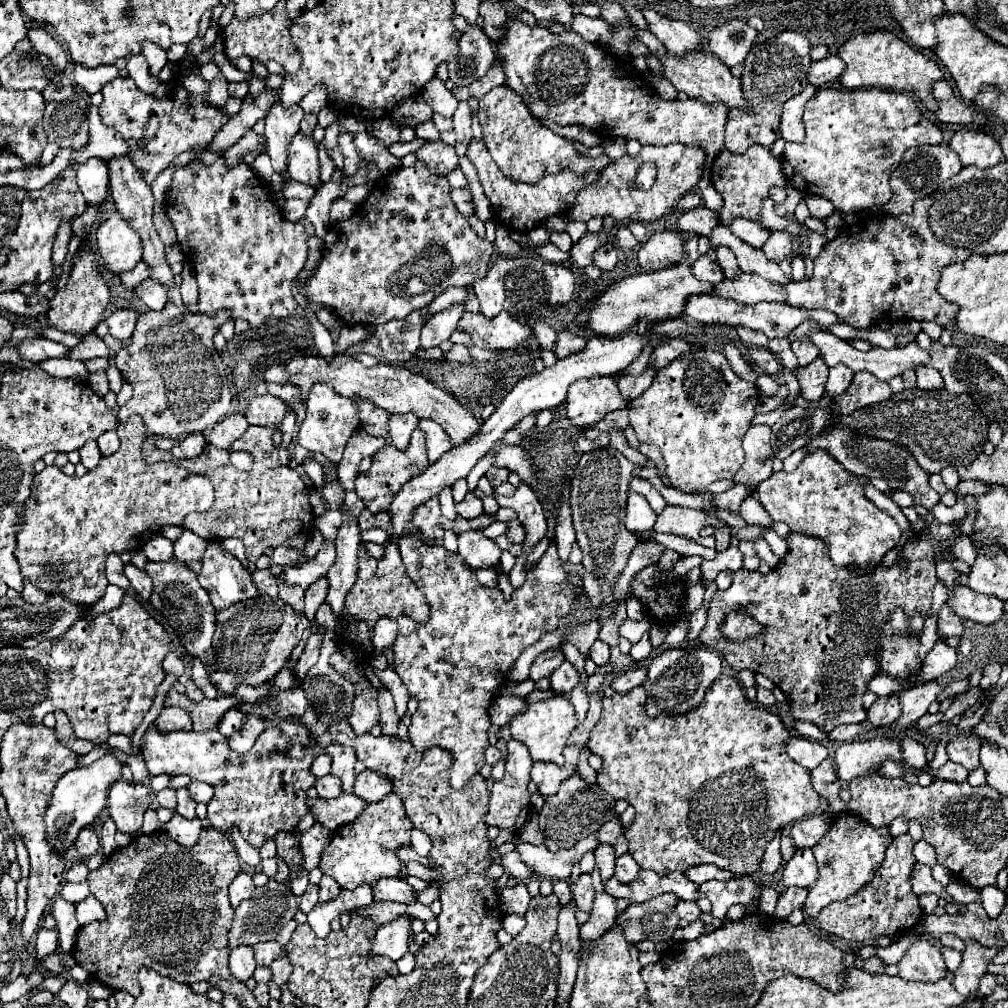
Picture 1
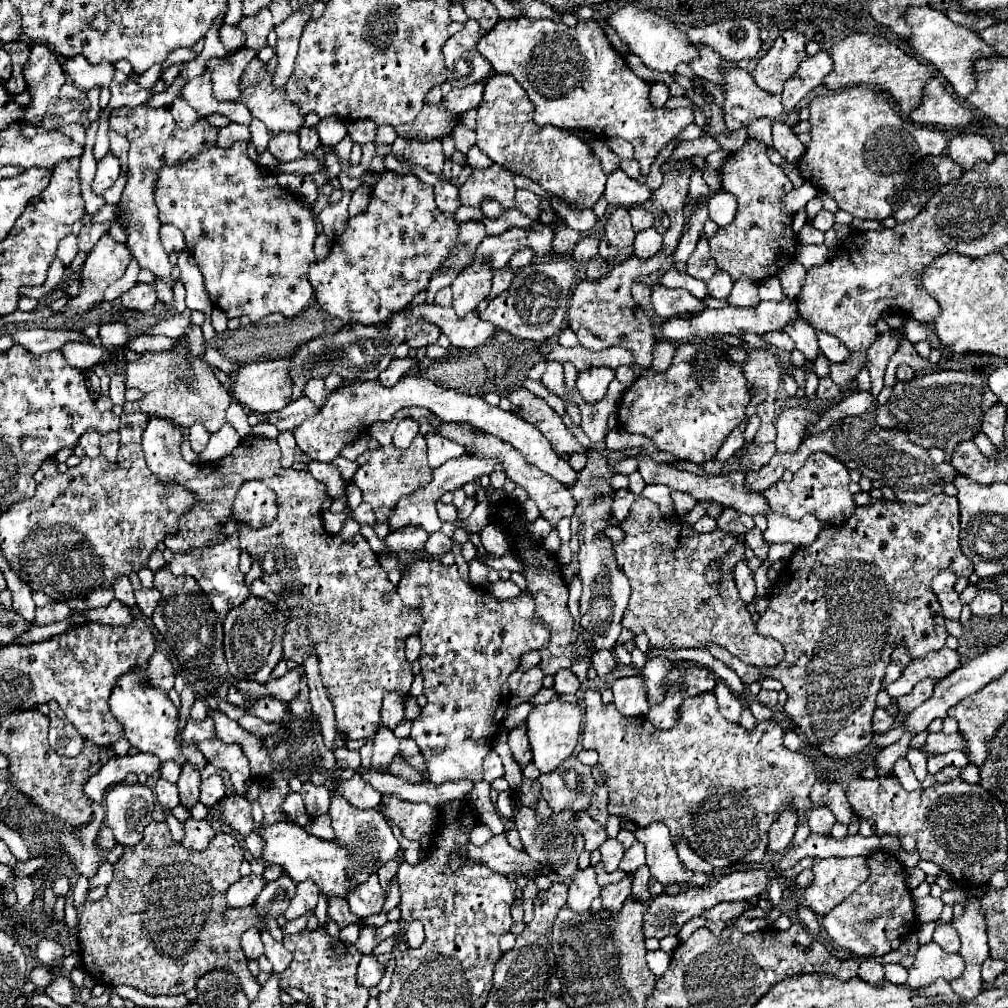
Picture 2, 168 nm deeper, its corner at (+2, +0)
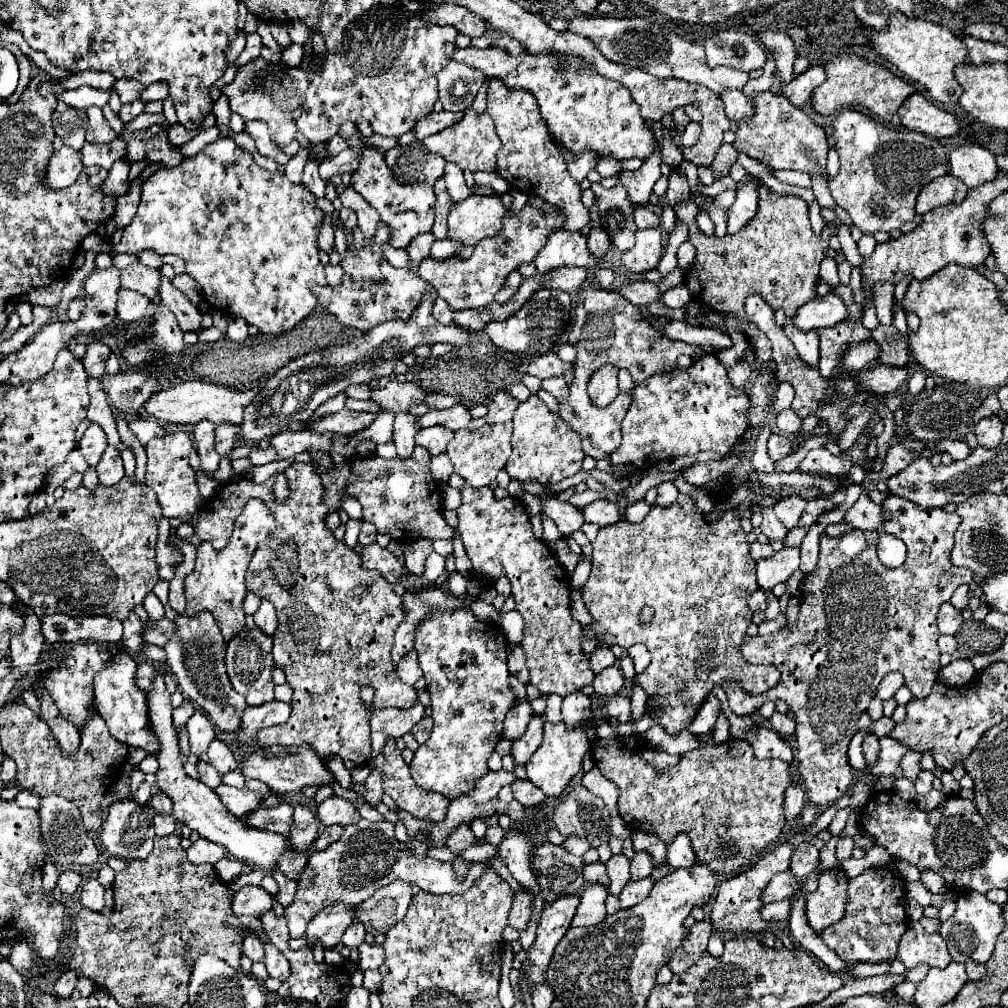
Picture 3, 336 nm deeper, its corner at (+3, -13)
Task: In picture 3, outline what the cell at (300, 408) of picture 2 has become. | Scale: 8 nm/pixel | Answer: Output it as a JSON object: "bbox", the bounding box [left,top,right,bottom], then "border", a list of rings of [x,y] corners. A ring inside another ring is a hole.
{"bbox":[310,408,376,434],"border":[[[348,408],[330,414],[322,420],[316,420],[310,424],[310,430],[314,432],[338,432],[338,434],[352,434],[354,430],[364,430],[376,420],[374,414],[370,412],[352,412]]]}

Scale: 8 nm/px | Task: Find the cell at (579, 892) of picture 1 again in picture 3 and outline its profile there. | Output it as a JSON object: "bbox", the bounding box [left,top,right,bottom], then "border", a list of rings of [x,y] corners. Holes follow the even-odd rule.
{"bbox":[572,884,608,928],"border":[[[592,884],[588,886],[582,896],[580,896],[580,906],[576,910],[576,916],[572,920],[572,926],[580,926],[580,928],[588,928],[588,926],[596,926],[606,918],[606,898],[608,898],[608,890],[602,884]]]}

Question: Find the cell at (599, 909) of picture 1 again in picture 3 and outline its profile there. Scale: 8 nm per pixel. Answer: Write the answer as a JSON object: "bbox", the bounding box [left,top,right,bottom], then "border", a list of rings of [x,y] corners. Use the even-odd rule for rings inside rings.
{"bbox":[618,878,654,908],"border":[[[644,878],[644,880],[638,880],[638,882],[628,882],[626,888],[622,890],[622,894],[618,896],[622,908],[632,908],[634,904],[642,902],[650,894],[652,886],[654,886],[652,878]]]}

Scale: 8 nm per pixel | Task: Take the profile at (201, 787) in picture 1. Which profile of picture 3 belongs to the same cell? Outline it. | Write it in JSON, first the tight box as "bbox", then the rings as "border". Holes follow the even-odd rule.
{"bbox":[214,784,264,818],"border":[[[220,784],[214,792],[222,800],[222,804],[238,818],[256,810],[264,802],[264,796],[260,796],[258,792],[254,792],[250,788],[230,788],[230,786]]]}

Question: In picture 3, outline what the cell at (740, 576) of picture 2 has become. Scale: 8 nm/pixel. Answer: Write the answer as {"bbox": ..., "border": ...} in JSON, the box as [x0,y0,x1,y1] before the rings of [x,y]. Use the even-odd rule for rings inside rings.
{"bbox":[748,590,768,612],"border":[[[756,590],[750,600],[748,600],[748,606],[752,612],[764,612],[768,608],[768,594],[764,590]]]}

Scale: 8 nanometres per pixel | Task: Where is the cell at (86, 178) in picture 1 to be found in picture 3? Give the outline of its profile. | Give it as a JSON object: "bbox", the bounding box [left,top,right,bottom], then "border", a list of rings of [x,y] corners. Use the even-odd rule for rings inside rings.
{"bbox":[102,158,130,196],"border":[[[126,158],[116,160],[114,166],[108,172],[108,178],[102,184],[104,194],[116,194],[116,196],[126,194],[128,192],[128,186],[130,186],[128,172],[130,172],[130,162]]]}

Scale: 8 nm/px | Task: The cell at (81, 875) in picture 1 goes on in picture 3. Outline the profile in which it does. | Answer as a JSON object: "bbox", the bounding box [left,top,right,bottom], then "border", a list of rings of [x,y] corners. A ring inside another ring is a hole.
{"bbox":[70,976,94,1000],"border":[[[78,976],[78,986],[76,986],[76,988],[74,988],[74,992],[70,994],[70,998],[72,998],[72,1000],[78,1000],[78,998],[88,998],[92,992],[94,992],[94,984],[92,984],[88,978]]]}

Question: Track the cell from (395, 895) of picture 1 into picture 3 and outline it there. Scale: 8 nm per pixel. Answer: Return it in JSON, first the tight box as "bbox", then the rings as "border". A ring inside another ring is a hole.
{"bbox":[306,904,354,950],"border":[[[334,904],[326,910],[322,910],[320,914],[316,914],[310,920],[310,926],[306,928],[306,940],[308,946],[314,948],[316,944],[322,944],[324,950],[334,948],[344,930],[354,922],[354,908],[352,906],[344,906],[344,904]]]}

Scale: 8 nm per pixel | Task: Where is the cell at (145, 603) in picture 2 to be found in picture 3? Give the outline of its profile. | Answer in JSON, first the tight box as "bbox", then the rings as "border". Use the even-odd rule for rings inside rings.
{"bbox":[144,618,176,648],"border":[[[168,618],[160,620],[160,622],[154,624],[152,628],[148,628],[148,626],[150,626],[150,622],[144,624],[144,642],[154,644],[154,646],[160,646],[160,648],[164,648],[164,644],[166,644],[166,642],[172,638],[172,634],[176,632],[176,624],[174,624],[172,620],[168,620]]]}

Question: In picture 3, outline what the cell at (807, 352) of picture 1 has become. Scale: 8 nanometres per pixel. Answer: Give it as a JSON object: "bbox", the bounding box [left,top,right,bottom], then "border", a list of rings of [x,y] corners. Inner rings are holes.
{"bbox":[784,326,820,366],"border":[[[784,326],[786,336],[792,340],[792,344],[796,346],[798,356],[808,364],[808,366],[816,366],[818,364],[818,346],[820,346],[820,338],[816,330],[798,330],[798,326]]]}

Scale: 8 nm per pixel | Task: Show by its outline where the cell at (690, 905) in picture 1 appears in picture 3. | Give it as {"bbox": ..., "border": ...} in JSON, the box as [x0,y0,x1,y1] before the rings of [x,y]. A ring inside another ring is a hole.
{"bbox":[762,898,794,922],"border":[[[786,898],[786,900],[780,900],[780,902],[766,904],[762,908],[762,918],[772,920],[772,922],[788,920],[790,918],[790,910],[792,910],[792,902],[794,902],[794,898]]]}

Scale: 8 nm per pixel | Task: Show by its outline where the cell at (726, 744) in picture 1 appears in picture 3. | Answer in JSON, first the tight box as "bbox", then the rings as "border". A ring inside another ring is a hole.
{"bbox":[592,734,792,880],"border":[[[710,734],[700,736],[700,740],[702,746],[698,750],[686,752],[676,768],[662,774],[656,774],[652,766],[642,762],[640,752],[636,752],[636,736],[596,740],[592,742],[592,754],[598,770],[616,784],[620,792],[618,812],[632,832],[654,832],[664,842],[672,842],[676,834],[686,832],[692,840],[692,850],[696,858],[712,870],[718,870],[720,880],[728,880],[748,870],[780,836],[786,824],[786,818],[782,818],[784,792],[792,784],[792,776],[788,764],[782,760],[758,760],[746,740],[730,738],[722,744],[716,744]]]}

